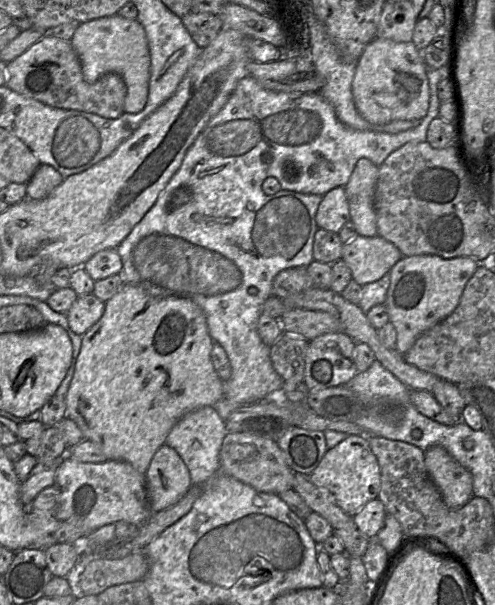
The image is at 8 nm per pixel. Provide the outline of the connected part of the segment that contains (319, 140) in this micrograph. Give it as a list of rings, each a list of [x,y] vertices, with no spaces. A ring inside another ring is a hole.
[[[426,65],[426,73],[430,93],[427,114],[418,126],[396,134],[370,130],[355,130],[344,125],[338,119],[334,107],[319,92],[276,92],[263,88],[253,77],[246,76],[239,80],[226,104],[210,119],[207,126],[187,150],[181,166],[171,177],[165,188],[159,193],[152,207],[116,247],[122,261],[122,269],[118,274],[121,274],[124,283],[139,286],[152,297],[178,296],[189,298],[204,312],[210,337],[214,342],[219,343],[223,347],[231,365],[231,376],[227,381],[223,382],[223,396],[213,405],[224,421],[233,411],[241,406],[269,399],[270,397],[276,396],[280,391],[284,391],[284,380],[276,372],[270,359],[270,346],[262,341],[257,330],[258,319],[262,313],[263,304],[272,295],[273,279],[282,270],[294,267],[307,267],[312,262],[314,235],[318,229],[315,215],[322,200],[321,196],[335,187],[345,186],[360,158],[367,158],[377,166],[380,166],[393,151],[406,143],[426,141],[427,130],[431,121],[439,116],[440,100],[438,98],[437,86],[441,80],[446,78],[446,72],[444,66],[441,68],[432,68]],[[267,177],[275,177],[279,181],[282,189],[272,195],[265,194],[262,190],[262,183]]]

